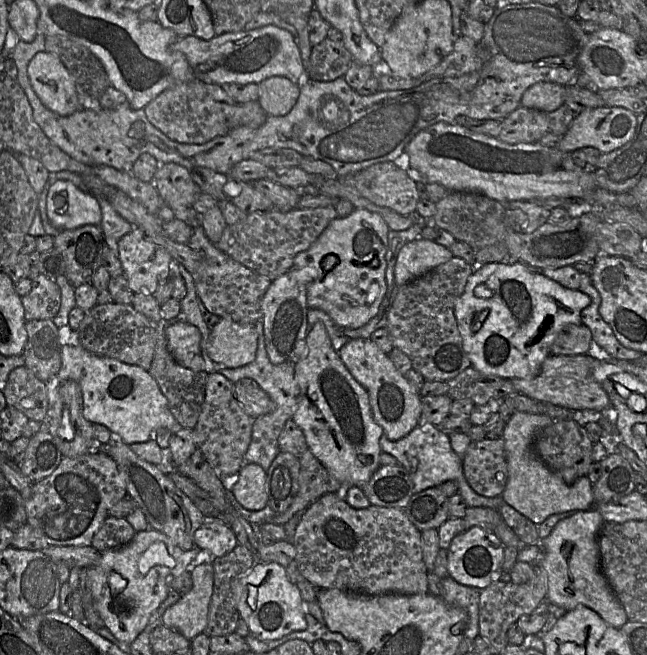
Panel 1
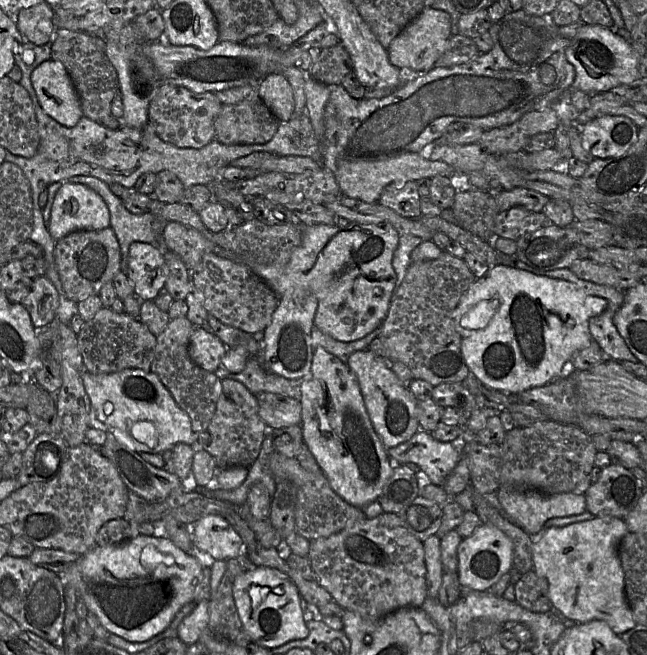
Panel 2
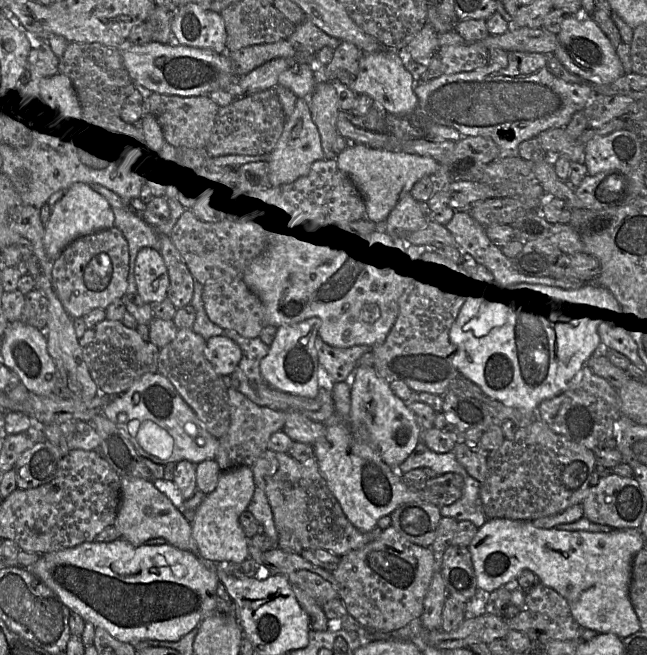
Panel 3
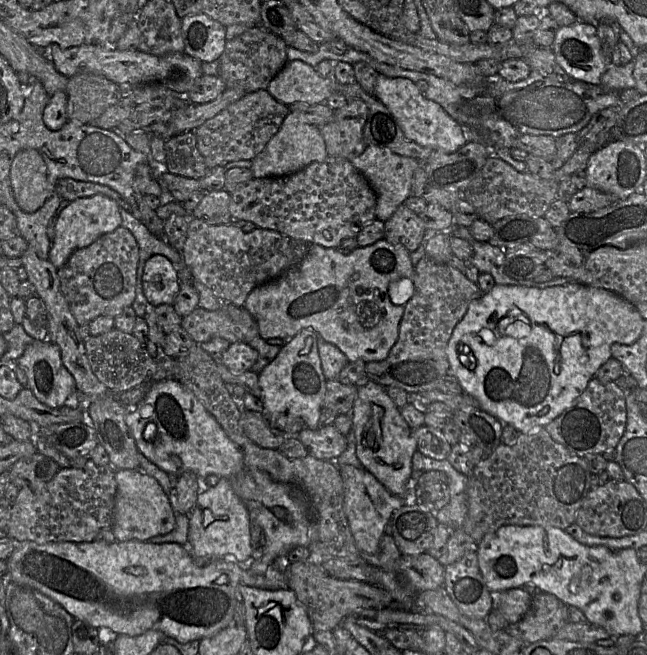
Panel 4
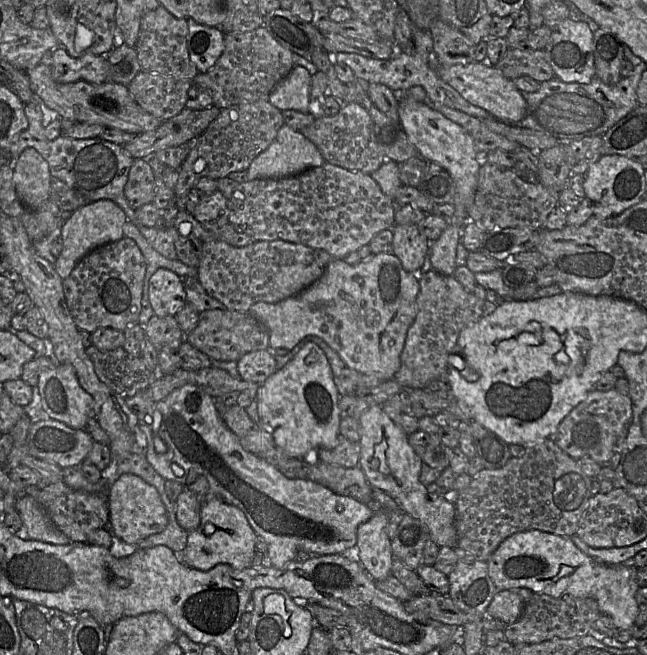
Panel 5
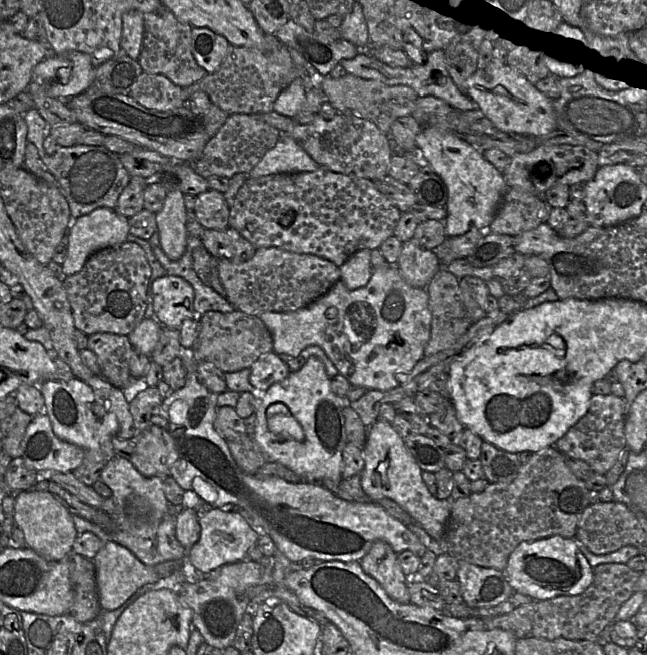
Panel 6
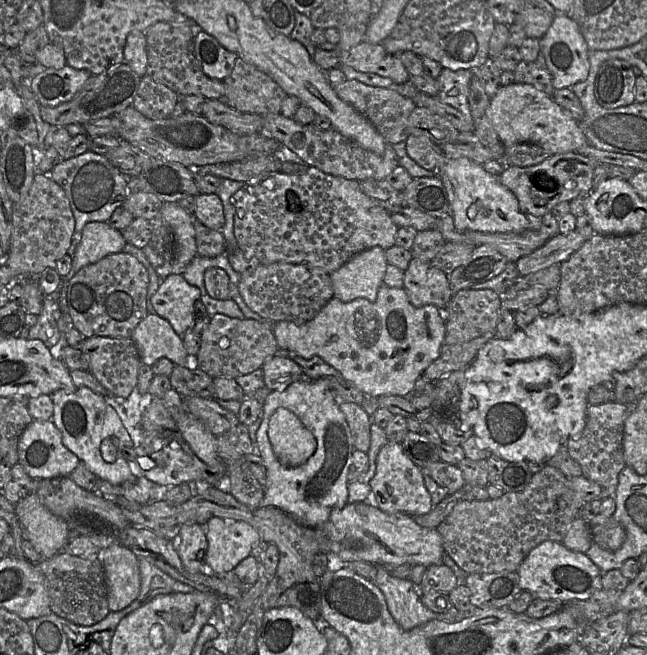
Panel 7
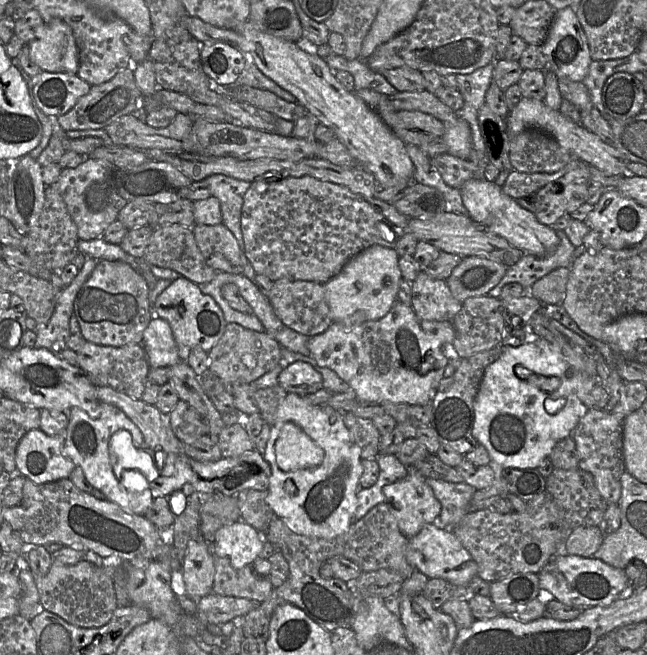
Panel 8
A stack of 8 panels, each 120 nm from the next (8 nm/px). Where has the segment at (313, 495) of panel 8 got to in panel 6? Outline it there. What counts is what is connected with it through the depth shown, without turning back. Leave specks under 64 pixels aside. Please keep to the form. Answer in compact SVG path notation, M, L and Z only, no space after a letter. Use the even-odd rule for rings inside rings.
M311 356L304 366L291 372L282 381L272 384L258 396L253 439L267 454L270 461L278 462L302 478L322 485L338 484L342 480L342 452L348 442L344 427L343 405L332 390L324 364ZM272 404L284 404L301 424L304 439L301 441L273 434L267 426L267 409Z

